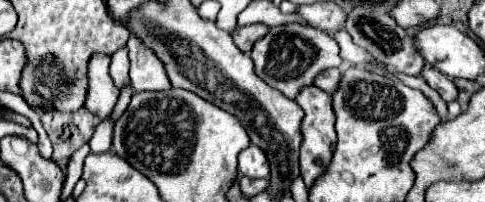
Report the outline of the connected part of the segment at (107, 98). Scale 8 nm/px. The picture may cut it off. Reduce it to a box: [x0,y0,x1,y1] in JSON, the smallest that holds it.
[84,52,120,118]

